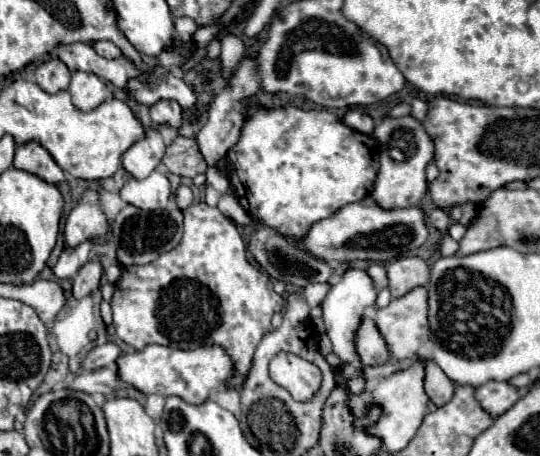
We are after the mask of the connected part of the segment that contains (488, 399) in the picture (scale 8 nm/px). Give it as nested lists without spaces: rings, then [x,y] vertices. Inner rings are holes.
[[[489,381],[475,389],[475,399],[493,419],[497,419],[507,409],[511,409],[515,401],[519,401],[519,397],[521,397],[519,389],[511,387],[509,383],[499,383],[499,381]]]

